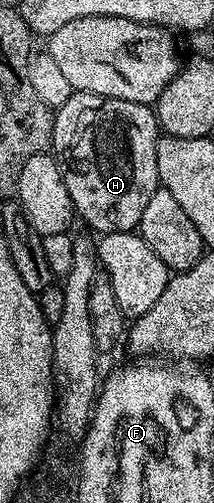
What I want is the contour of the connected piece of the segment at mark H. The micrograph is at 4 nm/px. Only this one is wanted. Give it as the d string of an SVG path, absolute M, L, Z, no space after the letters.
M73 91L72 97L61 108L55 109L50 152L56 157L56 165L66 182L75 215L79 219L81 216L93 228L93 233L130 232L137 227L142 210L146 210L146 202L150 202L150 194L154 194L160 184L157 139L156 113L146 104Z

